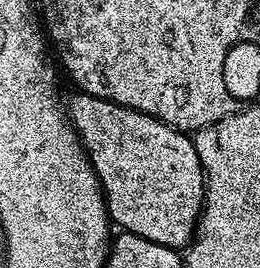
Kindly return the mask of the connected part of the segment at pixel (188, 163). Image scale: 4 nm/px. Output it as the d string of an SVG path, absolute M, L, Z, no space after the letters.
M78 91L76 95L70 104L68 101L67 119L81 137L81 145L89 153L89 161L105 194L105 207L109 209L110 221L116 227L118 224L118 229L156 244L174 250L184 249L196 233L197 221L201 219L201 206L205 202L205 171L201 169L199 154L192 139L170 124L156 120L154 116L113 100L89 96L83 91Z

